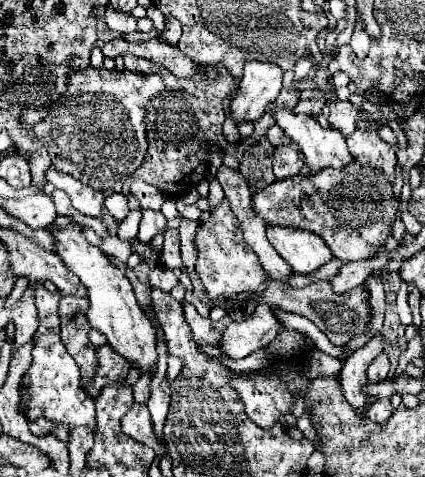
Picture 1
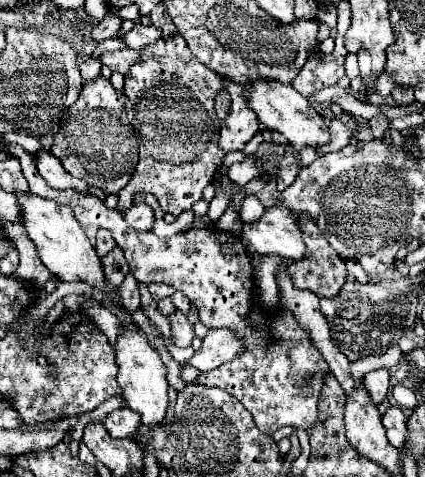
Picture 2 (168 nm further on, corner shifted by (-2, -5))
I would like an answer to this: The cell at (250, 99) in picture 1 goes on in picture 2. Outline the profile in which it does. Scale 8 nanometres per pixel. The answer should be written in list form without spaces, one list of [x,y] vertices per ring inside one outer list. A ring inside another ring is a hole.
[[[231,84],[227,90],[231,94],[231,108],[227,118],[221,122],[219,138],[219,146],[225,152],[243,150],[243,146],[259,132],[259,118],[249,110],[241,90],[245,90],[245,84]]]

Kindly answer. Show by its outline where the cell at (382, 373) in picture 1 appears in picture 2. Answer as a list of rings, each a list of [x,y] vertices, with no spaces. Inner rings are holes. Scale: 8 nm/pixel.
[[[379,368],[379,370],[373,370],[369,374],[365,374],[365,386],[369,388],[371,392],[371,398],[375,404],[383,402],[387,396],[389,396],[389,388],[391,388],[391,374],[387,368]]]

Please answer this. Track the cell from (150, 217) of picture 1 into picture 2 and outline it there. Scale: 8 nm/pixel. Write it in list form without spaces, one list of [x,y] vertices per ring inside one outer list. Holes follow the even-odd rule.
[[[133,204],[127,212],[125,212],[125,222],[133,228],[133,230],[153,230],[155,226],[155,216],[153,216],[153,210],[147,206],[147,204]]]

